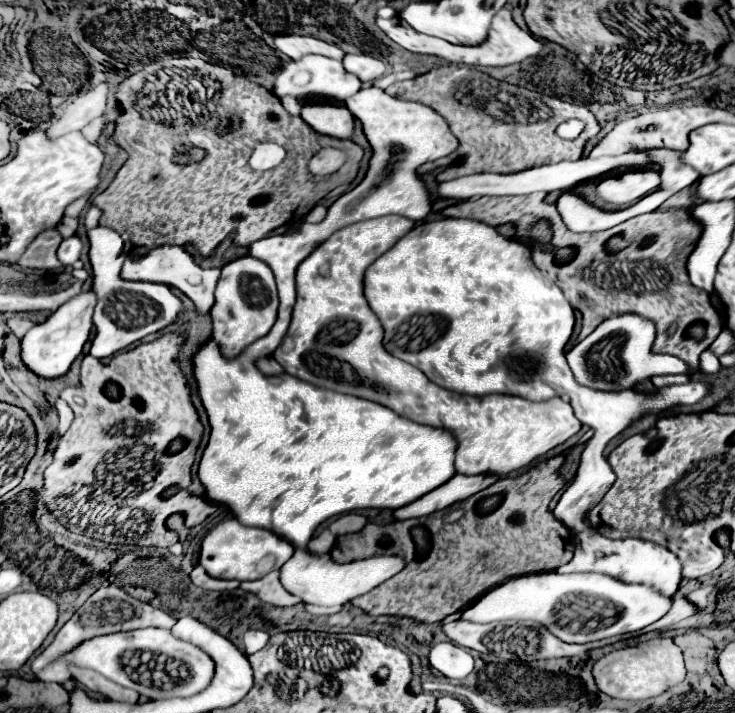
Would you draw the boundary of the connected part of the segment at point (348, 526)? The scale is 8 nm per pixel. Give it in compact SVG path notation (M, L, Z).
M344 514L340 518L336 518L328 530L334 536L342 536L342 534L350 534L350 532L360 532L364 526L368 524L368 518L362 514Z

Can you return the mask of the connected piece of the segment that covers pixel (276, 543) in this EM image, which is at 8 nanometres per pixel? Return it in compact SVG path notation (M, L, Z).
M236 518L222 520L218 526L214 526L208 536L202 540L200 550L200 566L214 578L226 578L226 580L258 580L260 576L266 576L272 570L280 570L282 564L292 556L292 544L288 544L284 538L272 534L264 528L252 528L240 524Z

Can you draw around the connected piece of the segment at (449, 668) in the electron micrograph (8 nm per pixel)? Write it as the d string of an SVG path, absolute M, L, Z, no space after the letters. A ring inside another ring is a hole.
M452 642L436 644L430 650L430 664L446 678L466 678L474 670L474 658Z

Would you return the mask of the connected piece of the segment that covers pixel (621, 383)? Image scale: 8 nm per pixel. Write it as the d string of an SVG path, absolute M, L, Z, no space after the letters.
M634 312L616 314L596 326L592 334L580 340L568 354L568 366L580 386L602 390L602 392L622 392L632 390L644 380L666 374L686 374L686 364L674 356L656 354L652 344L656 340L656 324Z

